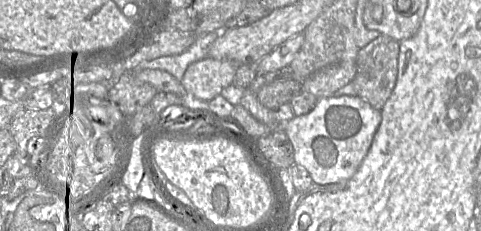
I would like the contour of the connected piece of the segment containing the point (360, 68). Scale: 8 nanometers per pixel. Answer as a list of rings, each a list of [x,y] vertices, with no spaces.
[[[381,34],[360,49],[355,59],[356,75],[352,82],[356,96],[380,111],[396,83],[399,45]]]

